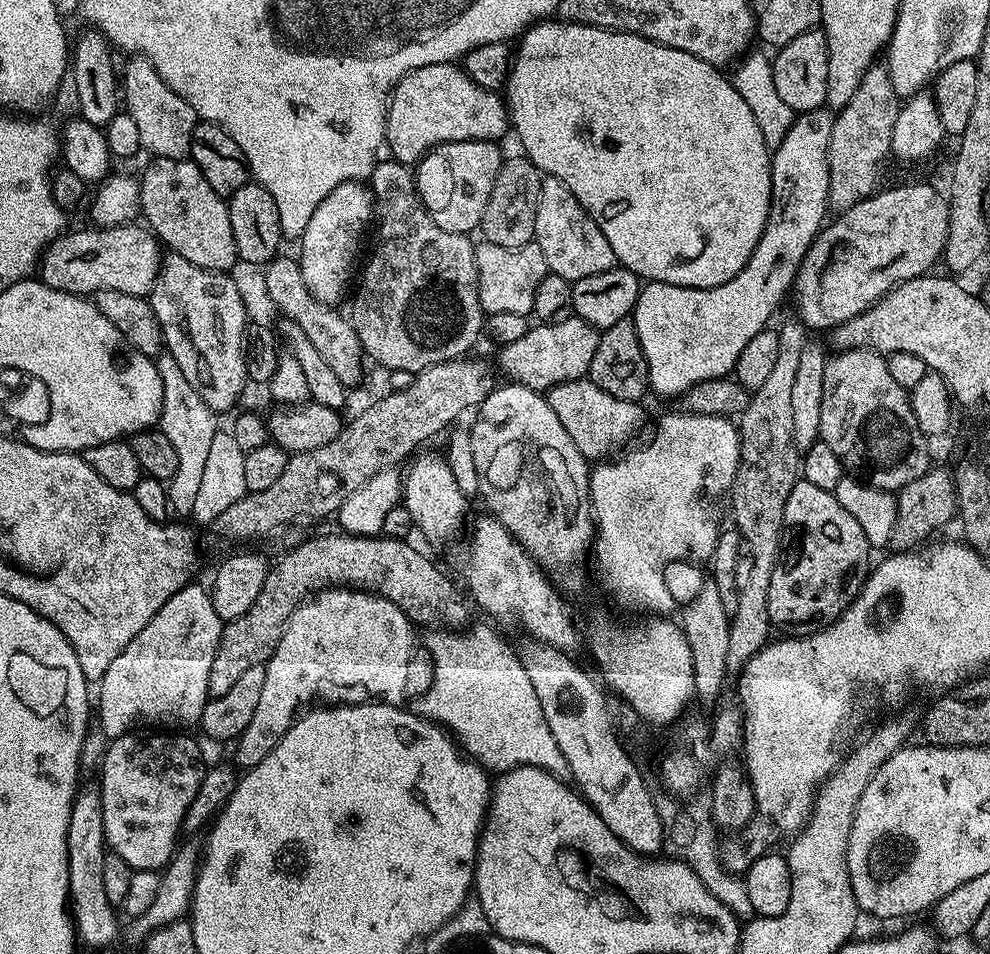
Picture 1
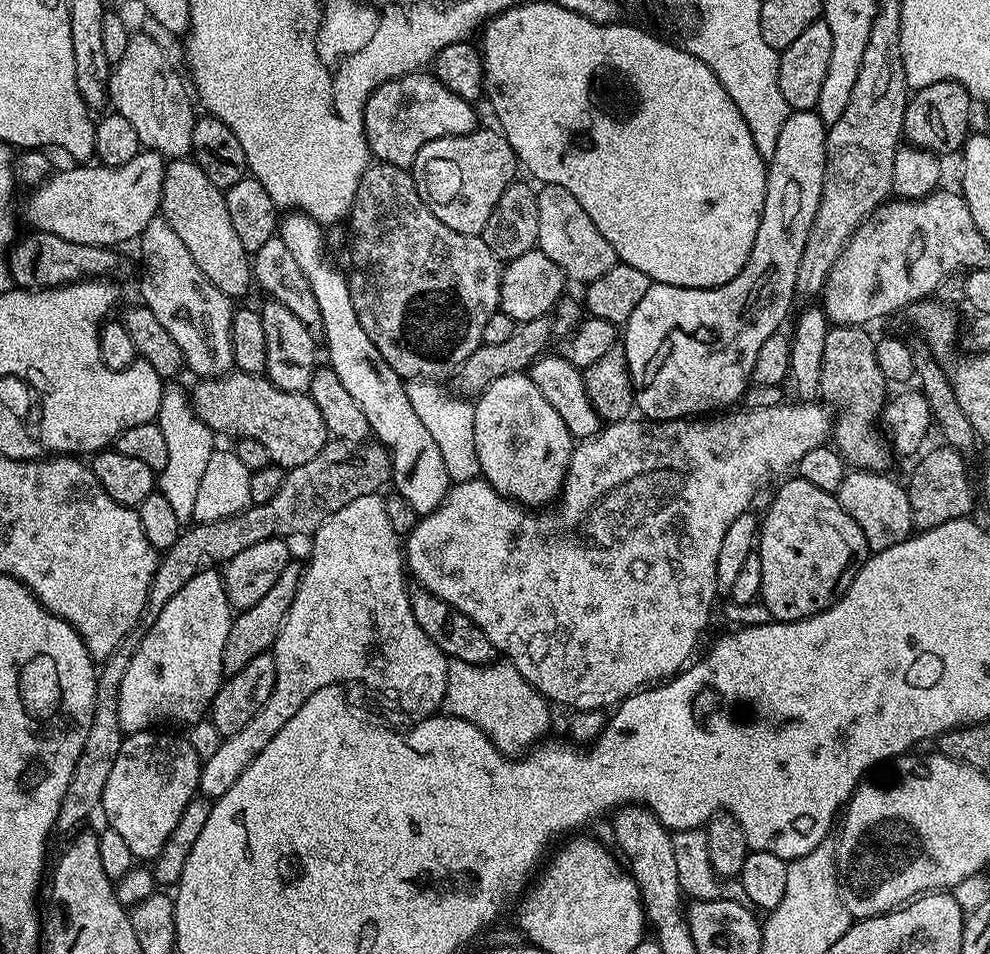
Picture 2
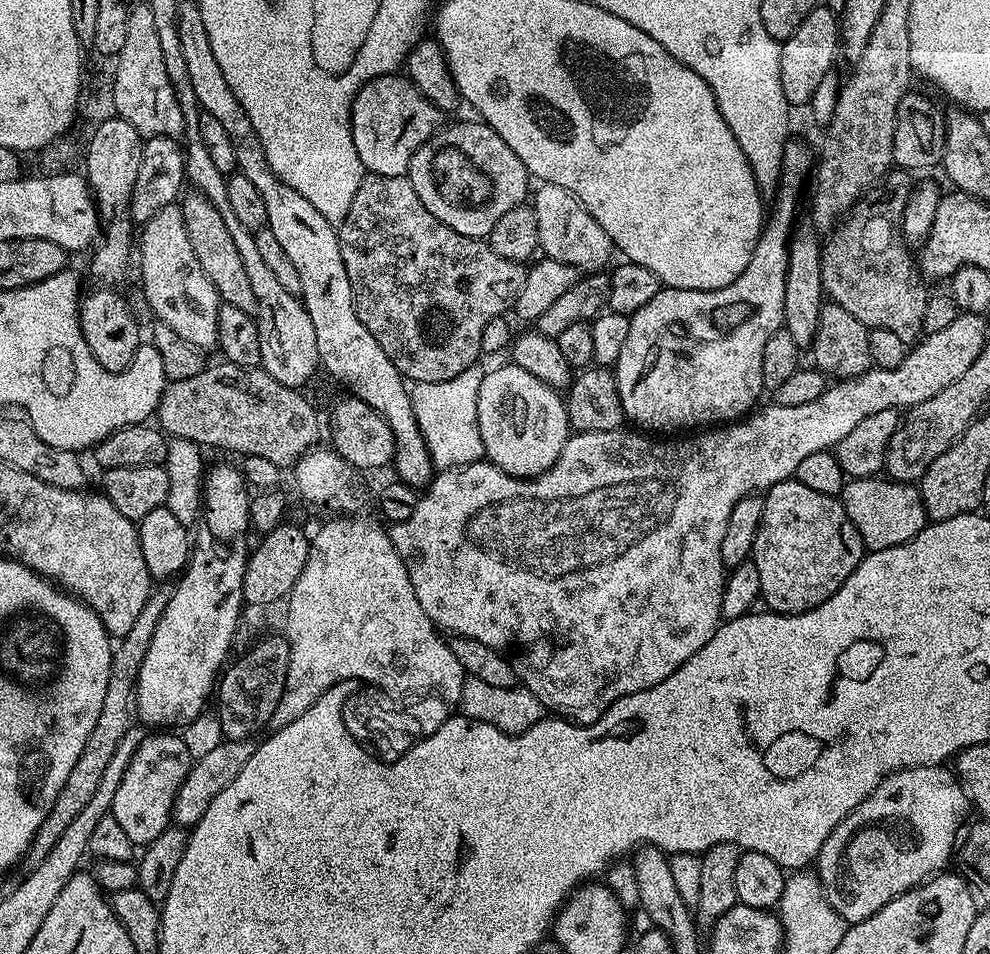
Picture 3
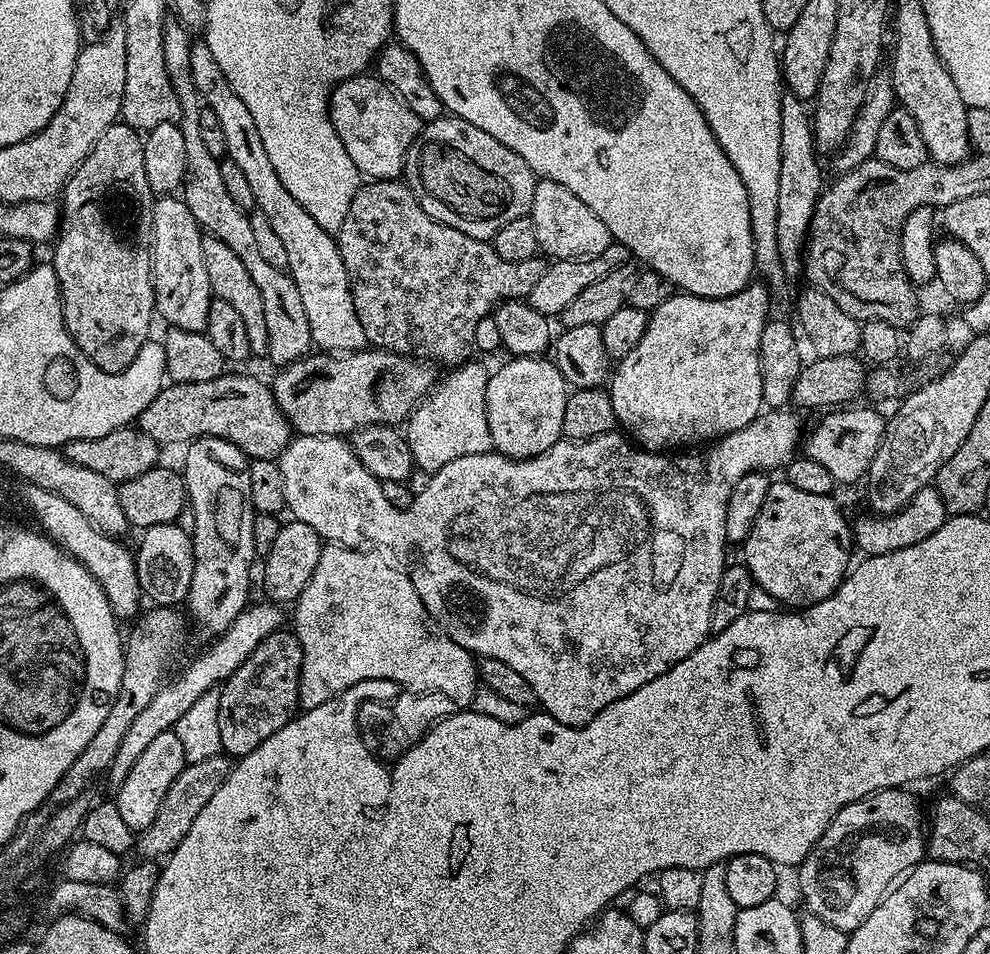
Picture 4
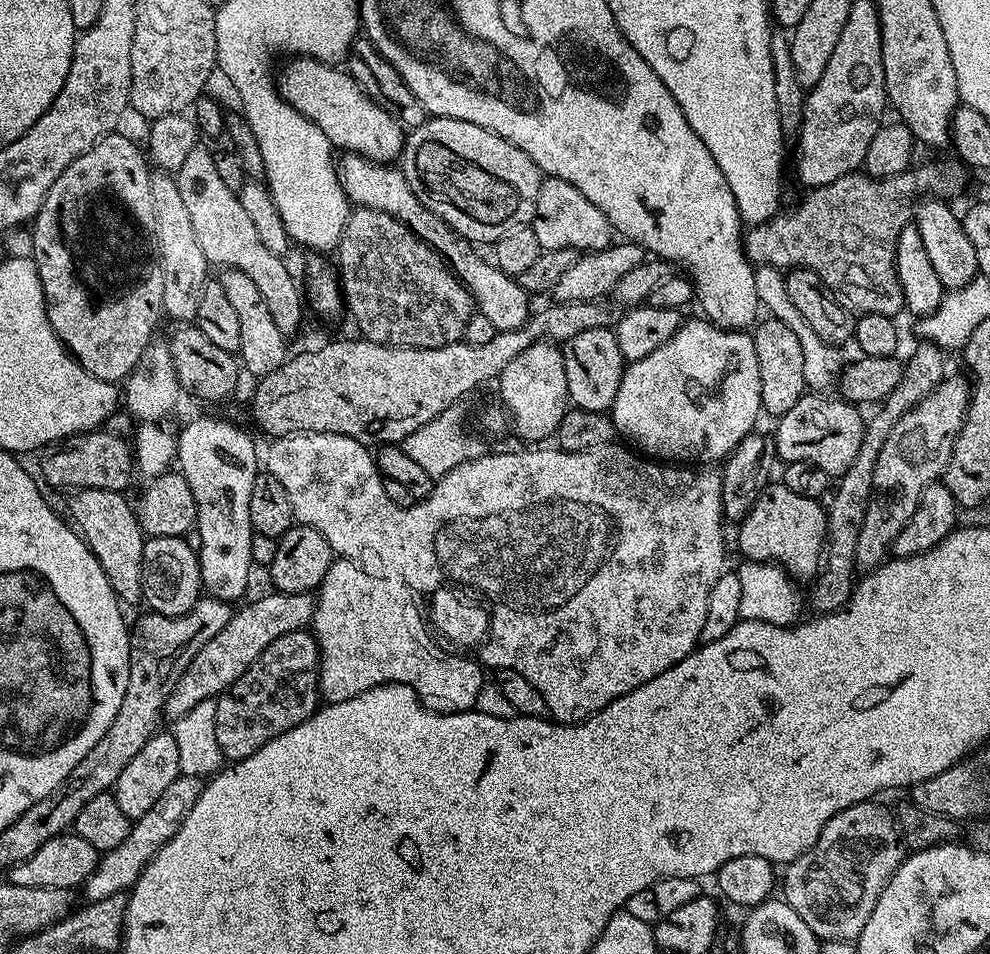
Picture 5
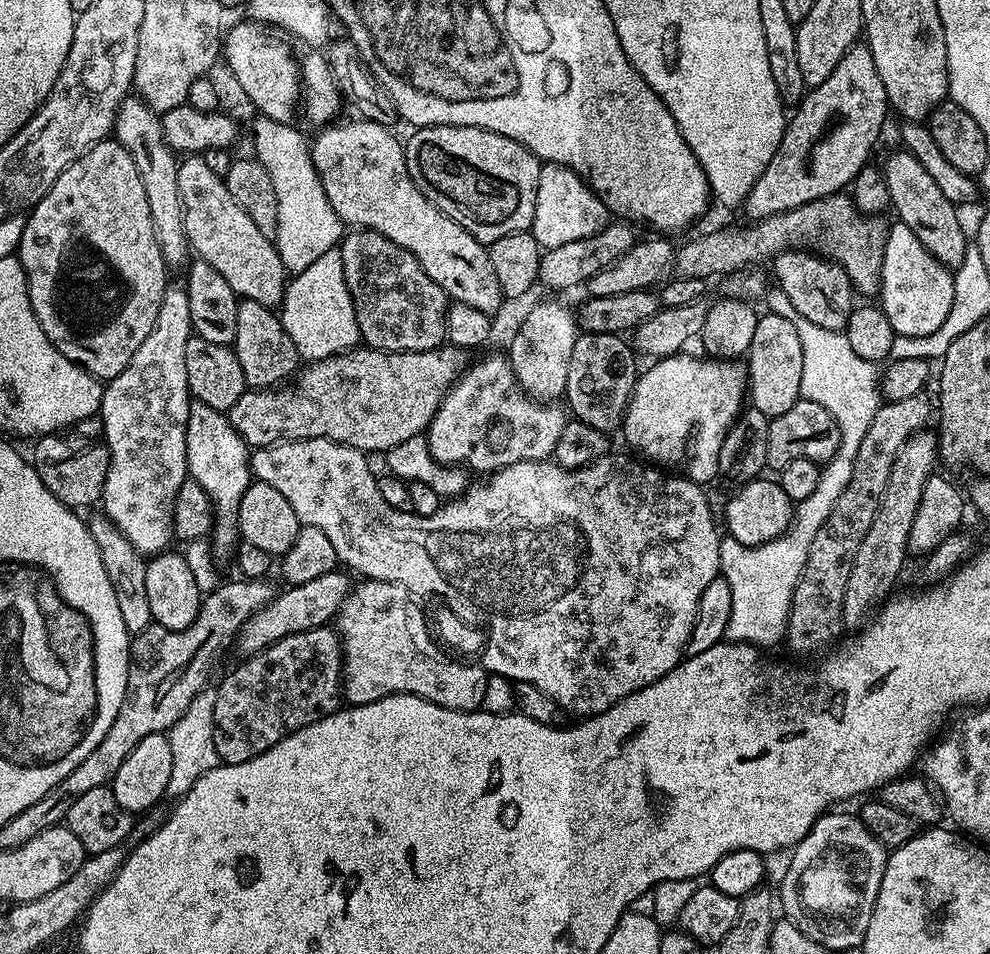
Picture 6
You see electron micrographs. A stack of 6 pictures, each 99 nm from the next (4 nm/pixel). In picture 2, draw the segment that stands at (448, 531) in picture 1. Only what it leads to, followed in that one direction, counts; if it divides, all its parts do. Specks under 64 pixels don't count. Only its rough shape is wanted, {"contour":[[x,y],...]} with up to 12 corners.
{"contour":[[304,212],[278,234],[314,290],[327,367],[428,516],[450,487],[405,381],[362,330],[347,275]]}

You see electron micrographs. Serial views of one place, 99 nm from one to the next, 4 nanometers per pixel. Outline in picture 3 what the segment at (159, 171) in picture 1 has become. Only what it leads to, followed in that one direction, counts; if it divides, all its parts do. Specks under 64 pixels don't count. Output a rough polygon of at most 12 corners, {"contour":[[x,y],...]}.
{"contour":[[197,192],[183,197],[198,266],[223,303],[255,313],[238,246],[220,211]]}

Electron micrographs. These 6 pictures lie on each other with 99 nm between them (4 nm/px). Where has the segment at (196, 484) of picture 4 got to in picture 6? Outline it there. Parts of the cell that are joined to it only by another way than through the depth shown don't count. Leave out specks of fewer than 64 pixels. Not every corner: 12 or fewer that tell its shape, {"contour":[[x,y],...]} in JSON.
{"contour":[[193,399],[189,477],[212,503],[215,555],[238,543],[254,479],[249,446],[225,413]]}

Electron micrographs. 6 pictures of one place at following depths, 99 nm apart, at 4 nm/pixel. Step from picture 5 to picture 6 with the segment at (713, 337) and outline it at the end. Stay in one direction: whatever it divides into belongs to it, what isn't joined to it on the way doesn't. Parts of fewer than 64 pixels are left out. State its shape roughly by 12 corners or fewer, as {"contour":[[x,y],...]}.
{"contour":[[685,354],[636,377],[622,433],[708,486],[746,404],[739,359]]}

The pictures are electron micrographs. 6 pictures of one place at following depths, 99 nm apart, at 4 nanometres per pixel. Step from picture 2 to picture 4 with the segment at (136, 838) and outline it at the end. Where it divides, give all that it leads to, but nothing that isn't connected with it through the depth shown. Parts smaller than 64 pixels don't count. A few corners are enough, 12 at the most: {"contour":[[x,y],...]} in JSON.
{"contour":[[158,734],[114,796],[134,834],[182,774],[182,741]]}

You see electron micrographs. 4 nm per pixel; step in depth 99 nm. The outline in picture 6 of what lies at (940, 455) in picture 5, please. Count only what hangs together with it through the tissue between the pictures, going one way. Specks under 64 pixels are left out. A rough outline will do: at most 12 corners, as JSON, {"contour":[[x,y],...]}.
{"contour":[[916,432],[894,460],[850,566],[842,624],[859,630],[893,595],[910,556],[938,436]]}

